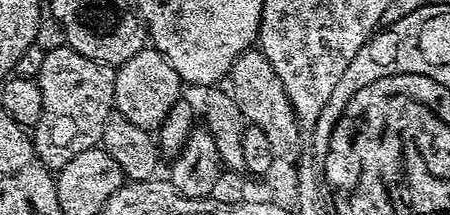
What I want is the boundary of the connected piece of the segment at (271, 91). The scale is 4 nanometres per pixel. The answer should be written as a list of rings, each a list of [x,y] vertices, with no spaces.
[[[258,48],[248,50],[238,56],[232,66],[231,82],[230,93],[245,119],[251,125],[262,128],[262,132],[266,132],[266,140],[270,140],[270,148],[274,148],[276,155],[284,156],[290,153],[302,137],[300,121],[296,119],[294,108],[282,88],[282,80],[278,80],[278,72],[274,72],[270,60],[266,60],[266,56]]]

